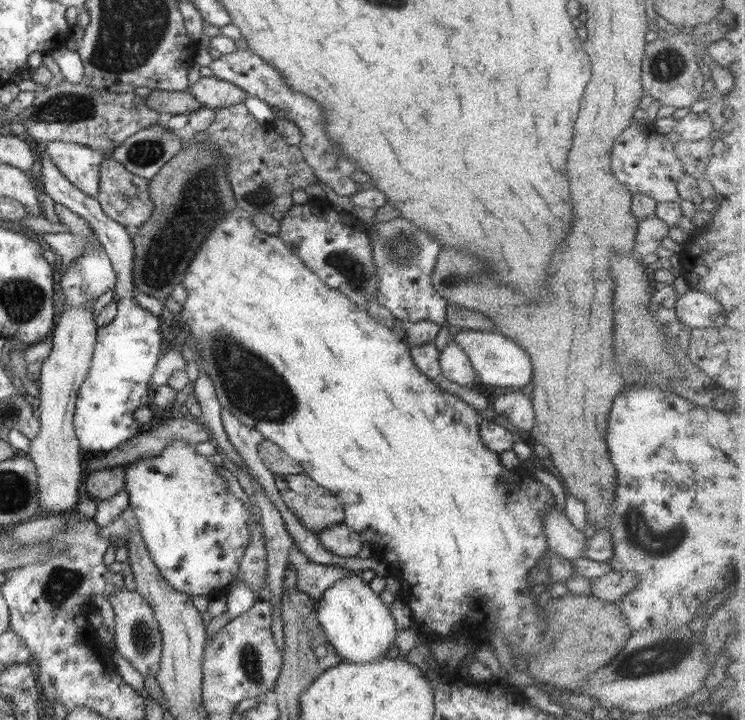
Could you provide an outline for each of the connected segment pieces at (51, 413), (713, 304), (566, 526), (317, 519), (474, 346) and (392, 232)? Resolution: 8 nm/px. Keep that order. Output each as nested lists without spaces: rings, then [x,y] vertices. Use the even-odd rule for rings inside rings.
[[[86,302],[85,304],[81,304],[81,306],[75,306],[75,308],[65,309],[58,318],[58,322],[56,322],[56,326],[54,327],[54,339],[52,341],[52,348],[50,351],[50,354],[43,360],[41,370],[39,371],[37,375],[38,383],[39,383],[39,397],[35,401],[36,402],[36,408],[40,411],[40,428],[38,431],[38,434],[35,436],[34,439],[31,440],[31,445],[28,452],[28,458],[32,459],[32,463],[34,463],[36,471],[37,471],[37,487],[38,487],[38,502],[39,507],[41,508],[41,514],[40,516],[50,516],[50,514],[60,514],[60,513],[68,513],[74,511],[74,509],[77,507],[77,502],[80,498],[80,488],[82,488],[82,456],[80,456],[81,452],[84,452],[81,449],[81,446],[79,445],[79,440],[77,439],[77,436],[75,435],[75,426],[73,425],[73,416],[75,413],[76,408],[76,401],[78,398],[77,392],[78,389],[82,386],[82,383],[86,380],[86,377],[88,376],[93,352],[95,349],[95,344],[97,341],[97,331],[98,326],[96,325],[96,320],[94,320],[94,316],[92,313],[92,306],[94,305],[94,302]]]
[[[689,289],[679,295],[675,304],[680,322],[694,328],[718,328],[726,323],[727,310],[708,293]]]
[[[554,507],[543,518],[543,531],[546,535],[547,546],[556,555],[568,560],[582,557],[587,547],[588,537],[584,531],[578,530],[562,509]]]
[[[301,471],[275,475],[275,483],[286,506],[312,532],[320,532],[345,517],[342,502]]]
[[[454,330],[451,336],[465,350],[482,384],[517,390],[531,381],[533,366],[530,355],[500,332]]]
[[[396,218],[389,222],[374,220],[365,226],[370,236],[370,250],[378,275],[378,292],[375,300],[402,322],[428,320],[444,326],[448,302],[432,288],[431,274],[436,268],[438,242],[434,242],[426,232],[418,230],[410,221]]]

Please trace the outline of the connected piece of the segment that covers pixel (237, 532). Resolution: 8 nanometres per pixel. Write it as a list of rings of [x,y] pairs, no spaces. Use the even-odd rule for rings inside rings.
[[[174,439],[159,452],[159,455],[146,457],[145,459],[126,465],[123,489],[127,492],[129,498],[128,505],[138,521],[139,533],[142,535],[146,548],[160,569],[162,576],[170,583],[172,588],[179,590],[181,593],[189,594],[191,597],[207,596],[210,592],[214,592],[214,590],[220,590],[220,588],[228,587],[231,583],[234,583],[240,563],[251,541],[251,528],[249,527],[251,514],[247,509],[247,504],[243,503],[234,493],[227,489],[227,480],[222,475],[219,475],[219,472],[216,472],[219,467],[211,464],[208,461],[208,457],[200,454],[195,449],[195,445],[189,442],[182,439]]]

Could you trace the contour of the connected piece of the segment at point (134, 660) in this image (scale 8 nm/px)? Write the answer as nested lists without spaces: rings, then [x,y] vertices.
[[[119,588],[109,601],[115,614],[115,648],[144,677],[156,677],[162,654],[162,639],[152,608],[136,591]]]

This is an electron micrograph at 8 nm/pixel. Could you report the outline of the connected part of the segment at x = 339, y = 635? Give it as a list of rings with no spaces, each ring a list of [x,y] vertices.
[[[356,571],[327,588],[316,601],[314,613],[316,625],[322,628],[325,640],[335,648],[344,663],[366,664],[380,661],[386,657],[397,637],[398,627],[391,609]]]

